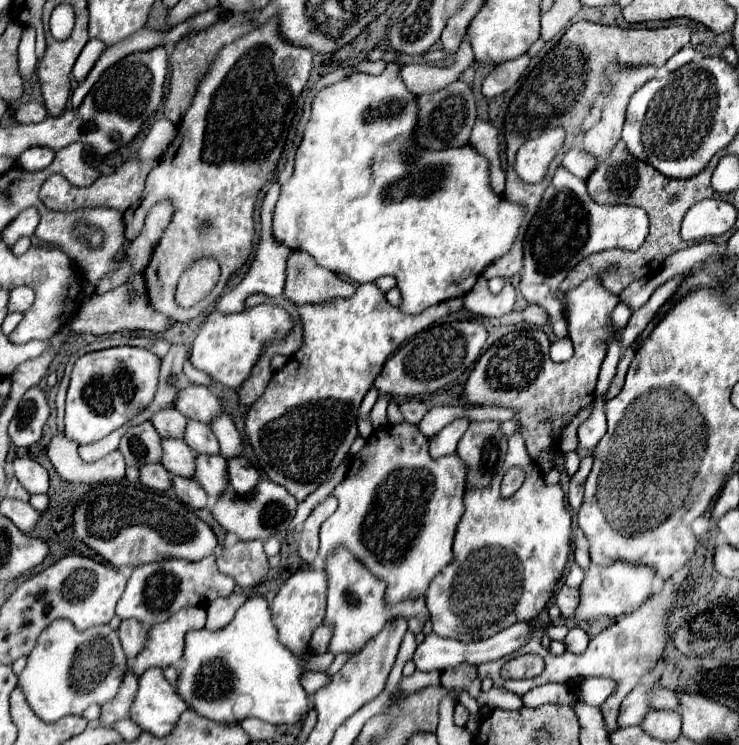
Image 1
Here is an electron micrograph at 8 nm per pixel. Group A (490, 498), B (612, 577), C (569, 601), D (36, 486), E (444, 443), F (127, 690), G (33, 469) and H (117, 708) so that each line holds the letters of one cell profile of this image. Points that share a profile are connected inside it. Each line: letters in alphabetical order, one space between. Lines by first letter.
A
B
C
D G
E
F H

